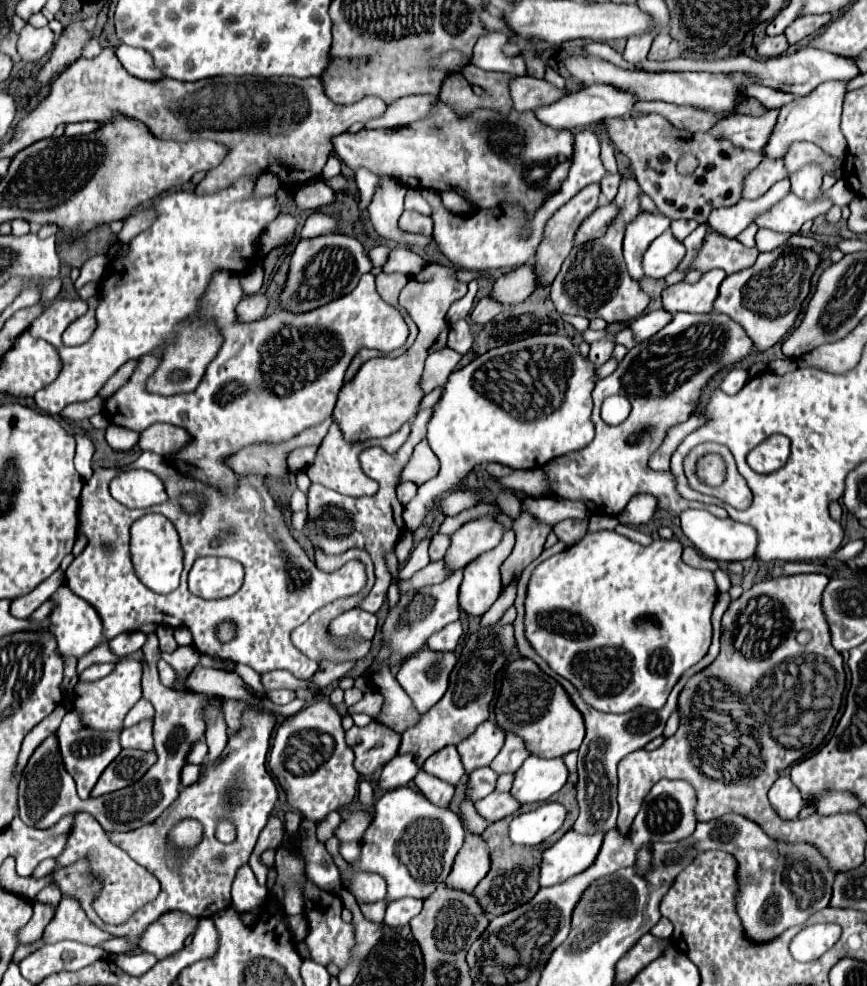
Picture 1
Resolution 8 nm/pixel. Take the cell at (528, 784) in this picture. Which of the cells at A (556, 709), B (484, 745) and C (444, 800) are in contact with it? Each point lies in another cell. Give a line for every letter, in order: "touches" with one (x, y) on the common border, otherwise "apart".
A: touches (545, 757)
B: apart
C: apart

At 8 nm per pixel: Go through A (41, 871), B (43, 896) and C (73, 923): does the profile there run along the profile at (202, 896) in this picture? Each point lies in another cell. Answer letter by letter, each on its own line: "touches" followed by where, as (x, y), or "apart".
A: touches (44, 876)
B: touches (47, 885)
C: touches (87, 915)

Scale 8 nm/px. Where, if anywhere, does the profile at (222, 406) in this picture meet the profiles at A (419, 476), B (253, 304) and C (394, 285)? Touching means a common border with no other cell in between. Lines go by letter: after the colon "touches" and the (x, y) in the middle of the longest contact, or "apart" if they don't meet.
A: apart
B: touches (245, 321)
C: touches (381, 297)

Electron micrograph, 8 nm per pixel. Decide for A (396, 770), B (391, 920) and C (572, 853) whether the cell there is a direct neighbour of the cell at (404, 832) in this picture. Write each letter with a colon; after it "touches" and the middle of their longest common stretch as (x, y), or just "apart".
A: touches (398, 786)
B: touches (398, 898)
C: apart

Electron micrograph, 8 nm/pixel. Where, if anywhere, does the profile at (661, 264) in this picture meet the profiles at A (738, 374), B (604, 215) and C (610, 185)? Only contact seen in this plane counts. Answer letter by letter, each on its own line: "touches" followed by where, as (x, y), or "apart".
A: apart
B: apart
C: apart

